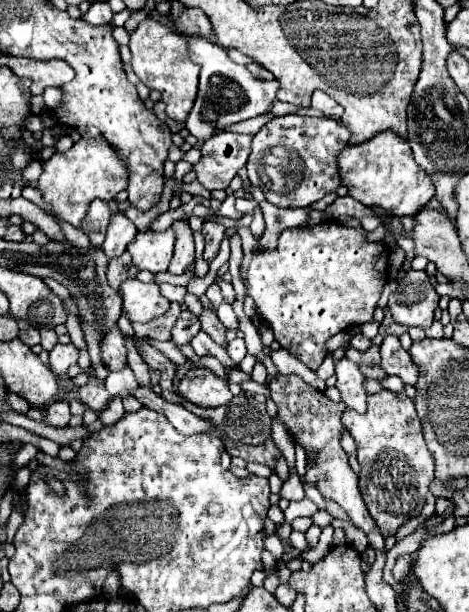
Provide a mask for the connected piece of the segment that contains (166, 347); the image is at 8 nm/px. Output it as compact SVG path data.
M148 338L148 342L150 342L150 346L154 346L156 350L160 350L162 354L166 354L174 364L178 364L178 366L182 366L188 358L176 348L176 344L172 342L172 340L168 340L168 342L160 342L160 340L152 340L152 338Z

